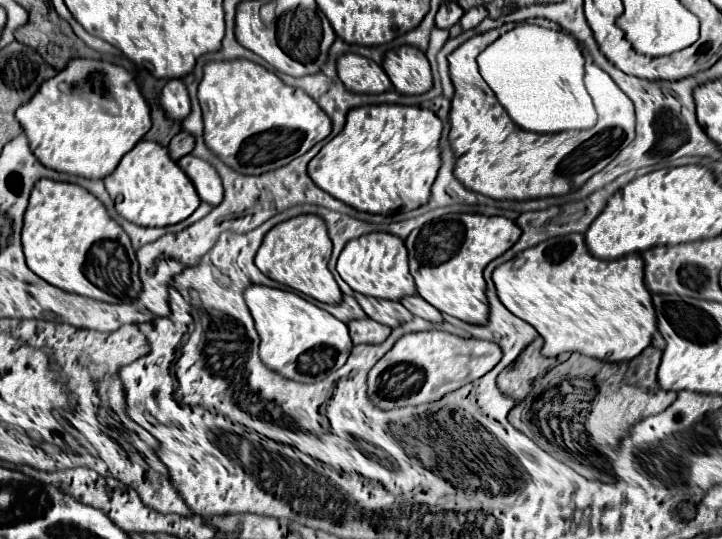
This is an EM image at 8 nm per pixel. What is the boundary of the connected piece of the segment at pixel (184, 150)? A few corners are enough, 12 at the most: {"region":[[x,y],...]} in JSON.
{"region":[[186,131],[174,135],[168,153],[174,161],[194,149],[194,137]]}

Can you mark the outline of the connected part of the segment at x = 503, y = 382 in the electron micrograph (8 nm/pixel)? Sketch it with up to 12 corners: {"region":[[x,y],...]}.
{"region":[[538,337],[498,375],[504,395],[522,401],[538,375],[570,355],[542,357]]}

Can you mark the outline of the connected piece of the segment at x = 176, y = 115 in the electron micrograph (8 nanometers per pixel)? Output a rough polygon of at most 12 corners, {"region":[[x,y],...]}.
{"region":[[170,79],[162,89],[162,107],[174,121],[190,113],[182,79]]}

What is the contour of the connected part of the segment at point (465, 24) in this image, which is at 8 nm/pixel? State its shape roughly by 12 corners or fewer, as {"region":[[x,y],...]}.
{"region":[[472,7],[462,15],[462,29],[476,27],[488,11]]}

